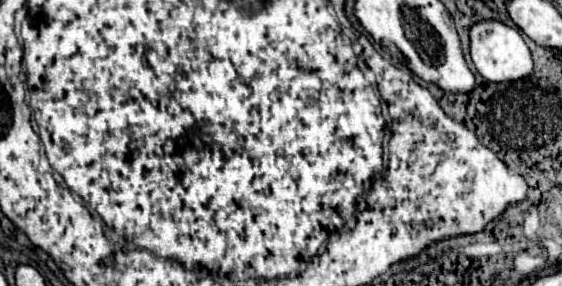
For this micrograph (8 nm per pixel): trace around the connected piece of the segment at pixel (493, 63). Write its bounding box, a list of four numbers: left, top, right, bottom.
[471,20,533,82]

